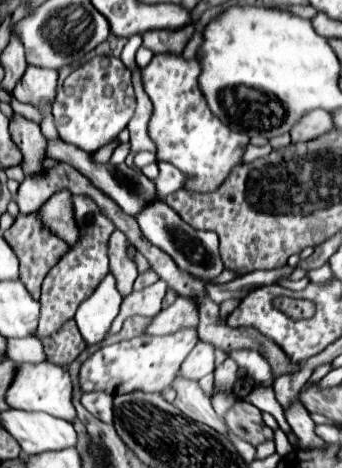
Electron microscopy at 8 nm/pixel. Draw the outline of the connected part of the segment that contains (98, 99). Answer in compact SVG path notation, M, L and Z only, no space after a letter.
M95 56L87 64L79 66L75 72L71 72L65 78L65 82L59 88L57 98L53 102L53 118L55 118L55 126L57 126L61 140L75 144L77 148L81 148L89 154L93 154L97 148L109 144L127 126L129 118L133 116L133 110L135 110L135 92L133 92L133 84L131 84L131 70L115 56Z

